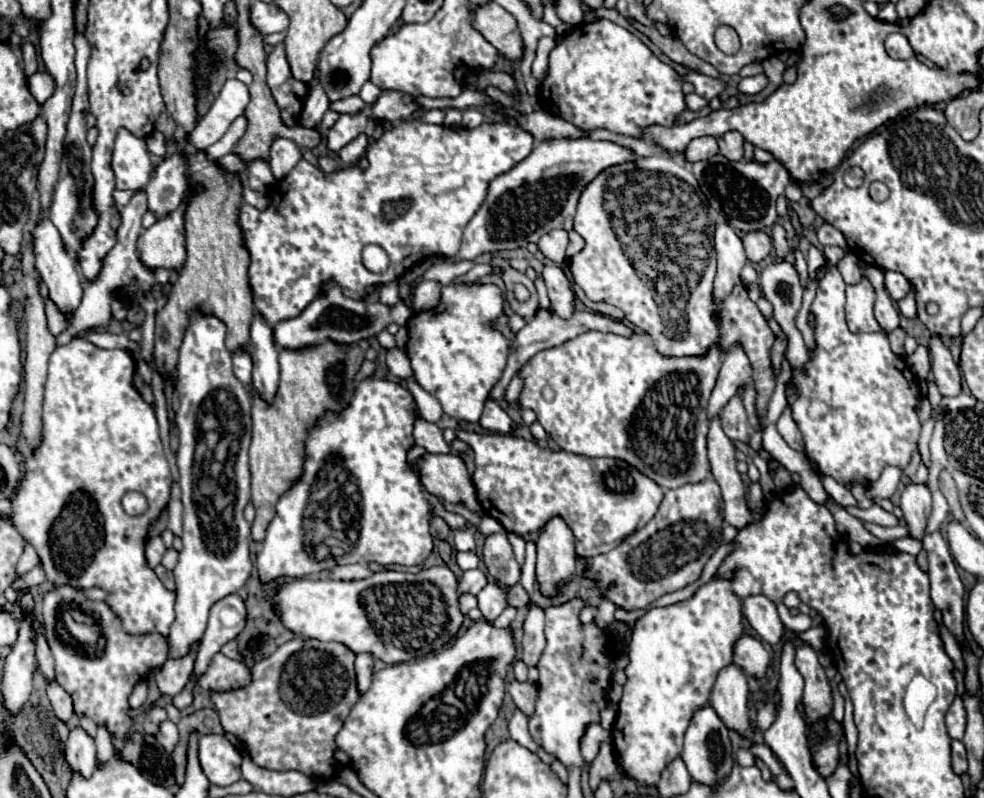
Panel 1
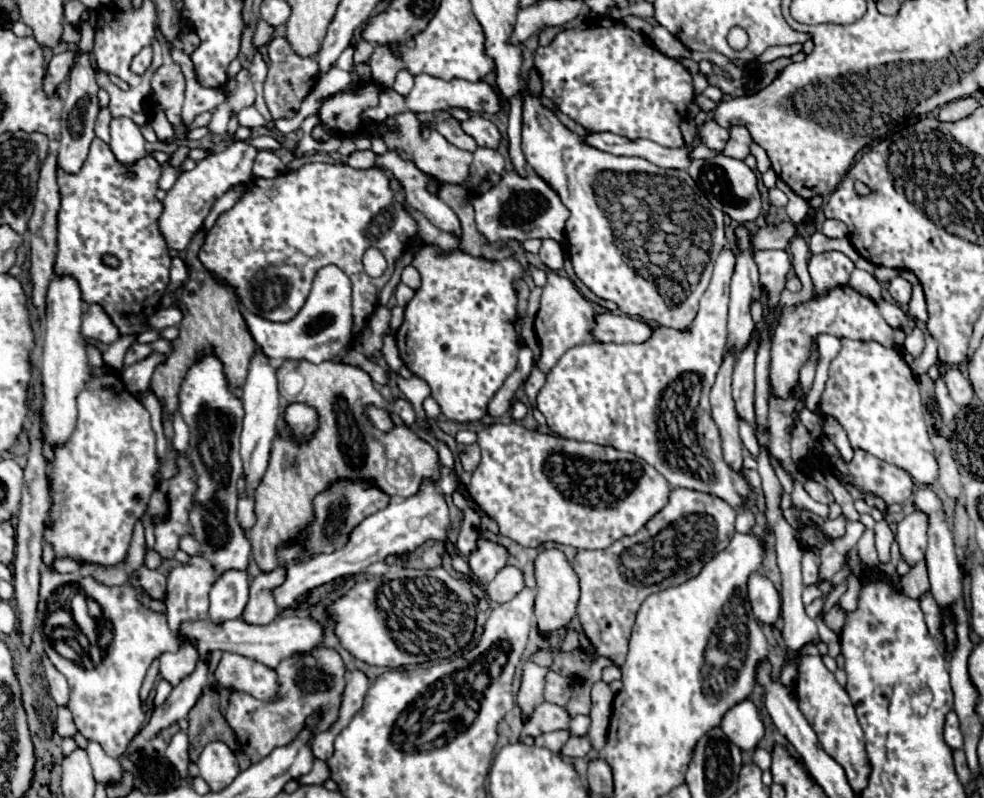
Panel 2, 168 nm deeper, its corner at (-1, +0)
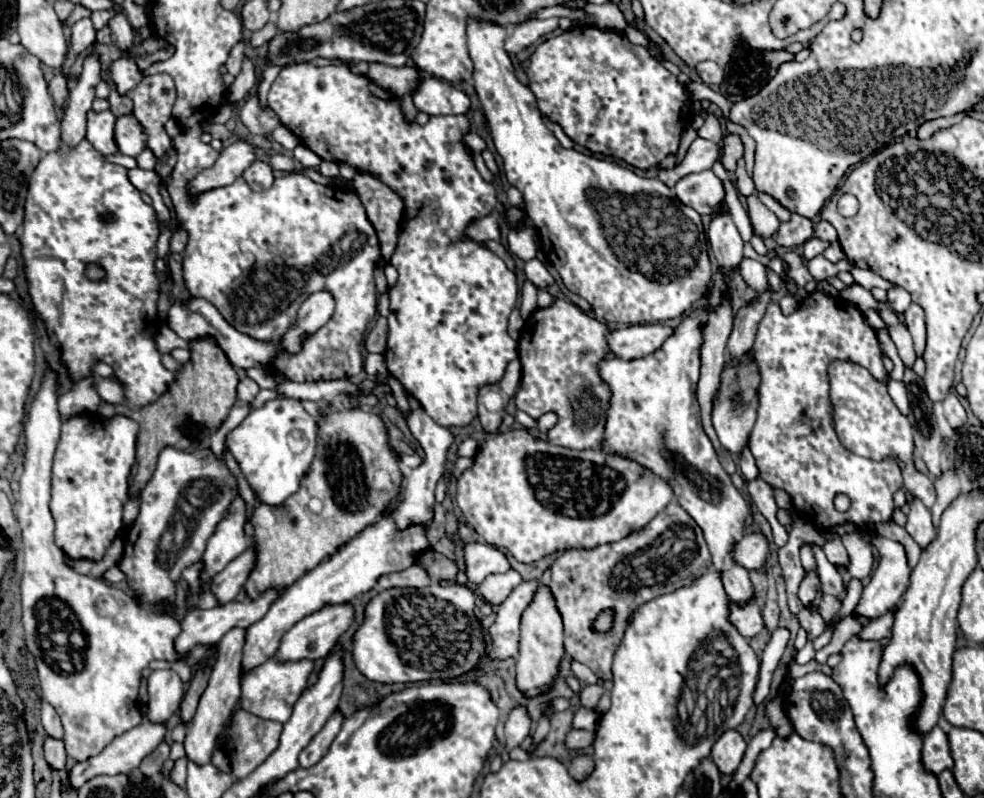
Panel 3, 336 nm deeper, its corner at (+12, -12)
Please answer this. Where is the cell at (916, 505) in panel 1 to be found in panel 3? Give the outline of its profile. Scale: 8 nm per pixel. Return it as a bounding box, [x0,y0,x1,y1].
[853,535,909,619]

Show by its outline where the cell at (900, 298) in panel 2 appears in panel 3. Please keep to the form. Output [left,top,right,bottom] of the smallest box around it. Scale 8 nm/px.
[887,287,911,315]

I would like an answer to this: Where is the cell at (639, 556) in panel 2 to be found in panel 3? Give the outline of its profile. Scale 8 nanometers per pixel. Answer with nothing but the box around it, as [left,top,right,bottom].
[551,501,711,679]

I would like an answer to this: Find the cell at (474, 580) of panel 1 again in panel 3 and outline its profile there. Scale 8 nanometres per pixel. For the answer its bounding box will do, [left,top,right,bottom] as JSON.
[465,543,511,583]

